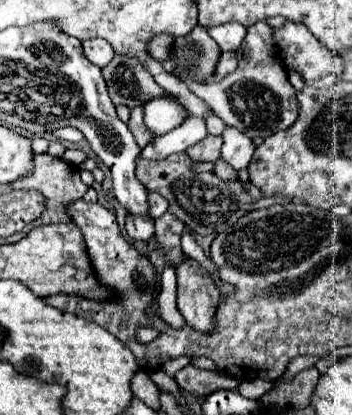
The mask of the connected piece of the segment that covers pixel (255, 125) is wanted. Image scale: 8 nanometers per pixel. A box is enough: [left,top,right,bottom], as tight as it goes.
[188,21,300,139]

